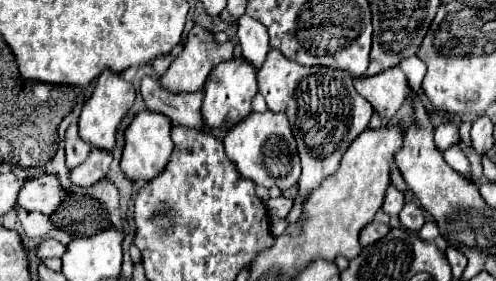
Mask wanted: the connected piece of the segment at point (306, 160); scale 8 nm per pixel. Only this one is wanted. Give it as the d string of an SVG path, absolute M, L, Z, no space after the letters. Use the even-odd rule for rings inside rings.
M279 50L269 52L263 68L257 70L257 82L269 110L283 112L289 118L293 136L297 140L303 174L299 178L299 196L295 198L295 206L287 216L289 222L295 222L301 214L303 198L311 190L315 190L327 176L335 174L343 152L361 132L367 130L373 108L353 90L351 74L325 66L301 66L293 60L287 60ZM311 76L313 86L309 86Z

